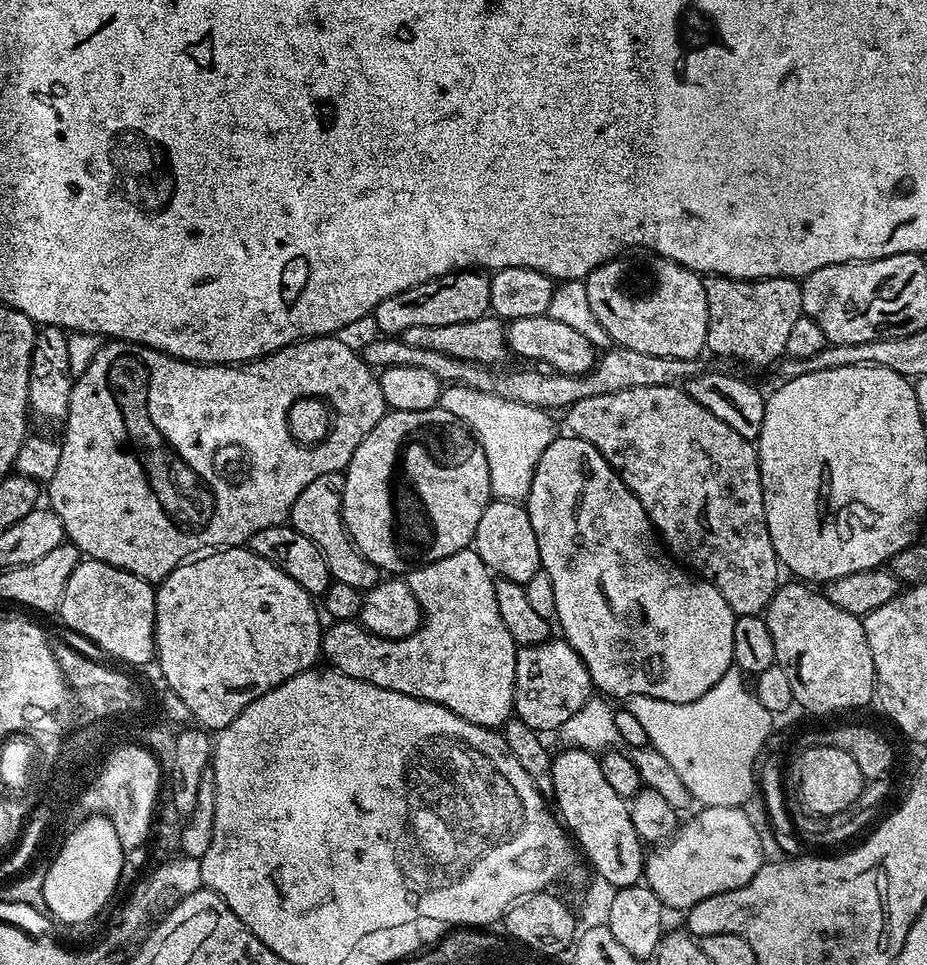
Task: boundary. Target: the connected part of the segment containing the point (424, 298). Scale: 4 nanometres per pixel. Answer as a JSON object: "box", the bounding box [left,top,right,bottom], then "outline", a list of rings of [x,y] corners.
{"box":[376,270,490,337],"outline":[[[457,270],[447,272],[413,288],[390,294],[378,302],[376,321],[385,336],[399,337],[410,326],[454,326],[454,322],[470,322],[490,312],[490,276],[484,270]]]}

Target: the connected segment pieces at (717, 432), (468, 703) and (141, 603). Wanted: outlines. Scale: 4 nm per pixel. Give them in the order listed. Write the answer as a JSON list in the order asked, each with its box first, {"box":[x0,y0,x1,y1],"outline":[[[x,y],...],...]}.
[{"box":[563,386,782,616],"outline":[[[638,386],[638,390],[582,398],[563,416],[565,429],[595,446],[623,478],[624,485],[642,502],[667,551],[681,565],[711,582],[737,616],[758,616],[767,609],[781,583],[782,565],[766,526],[760,454],[753,441],[742,438],[722,418],[714,418],[706,406],[698,406],[680,386]]]},{"box":[323,547,518,729],"outline":[[[467,547],[446,558],[413,568],[406,579],[422,613],[422,626],[417,632],[402,639],[383,639],[357,621],[338,620],[329,623],[323,633],[323,659],[350,678],[446,706],[446,710],[458,714],[458,718],[466,718],[466,722],[474,722],[474,726],[499,729],[514,712],[514,666],[518,645],[502,623],[502,614],[498,614],[493,573],[488,571],[476,551]]]},{"box":[59,559,156,664],"outline":[[[81,559],[66,582],[59,616],[70,631],[85,636],[124,664],[144,664],[156,655],[156,588],[126,570],[101,560]]]}]

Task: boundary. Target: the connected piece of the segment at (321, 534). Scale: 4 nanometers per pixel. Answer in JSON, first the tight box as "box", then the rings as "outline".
{"box":[290,472,382,590],"outline":[[[331,472],[322,474],[322,478],[314,478],[314,482],[310,482],[310,486],[306,486],[306,490],[298,494],[298,498],[294,498],[290,526],[306,534],[306,538],[310,538],[310,542],[314,542],[318,550],[322,550],[333,580],[346,582],[346,586],[367,590],[380,583],[382,573],[357,550],[355,542],[348,535],[348,528],[344,525],[343,491],[344,472]]]}

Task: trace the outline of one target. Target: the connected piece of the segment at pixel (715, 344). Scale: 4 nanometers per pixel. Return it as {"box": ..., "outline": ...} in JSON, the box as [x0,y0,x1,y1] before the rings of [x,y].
{"box":[703,276,803,368],"outline":[[[725,276],[703,277],[708,303],[708,343],[707,351],[716,356],[725,356],[728,360],[741,360],[744,364],[757,364],[764,368],[779,361],[784,356],[789,331],[794,321],[803,313],[802,290],[795,279],[787,276],[775,276],[769,280],[735,280]]]}

